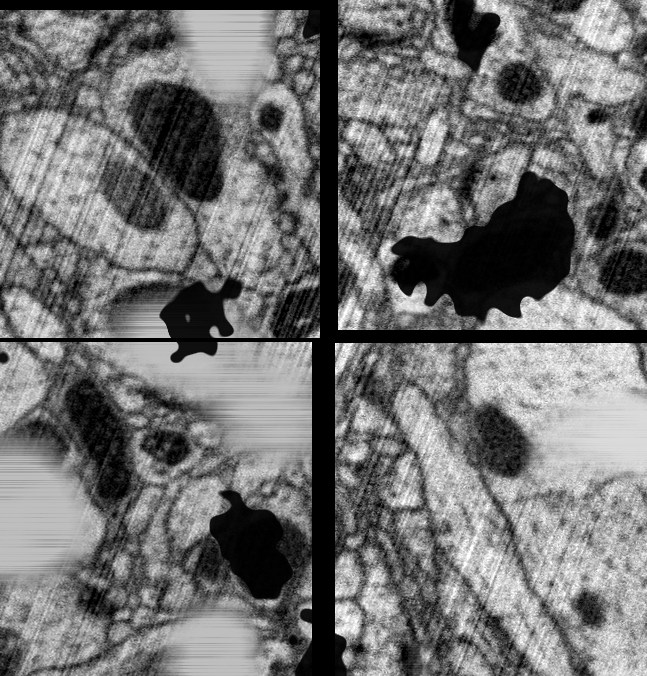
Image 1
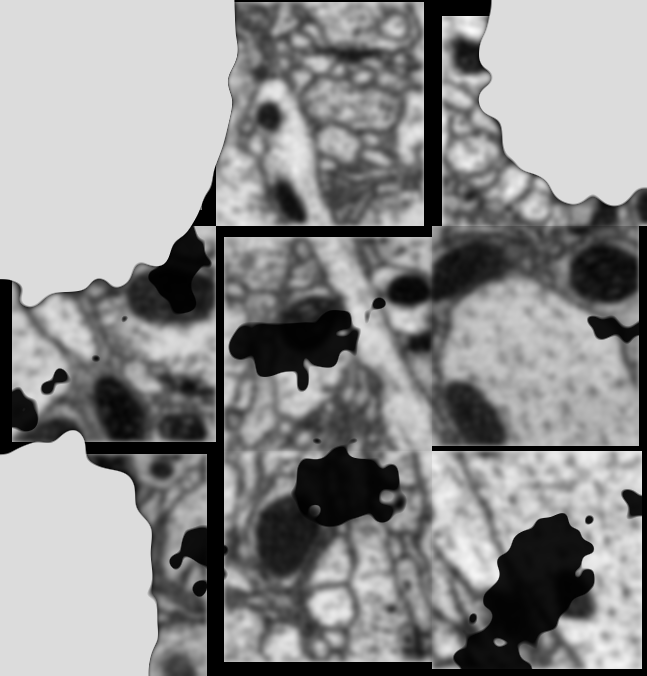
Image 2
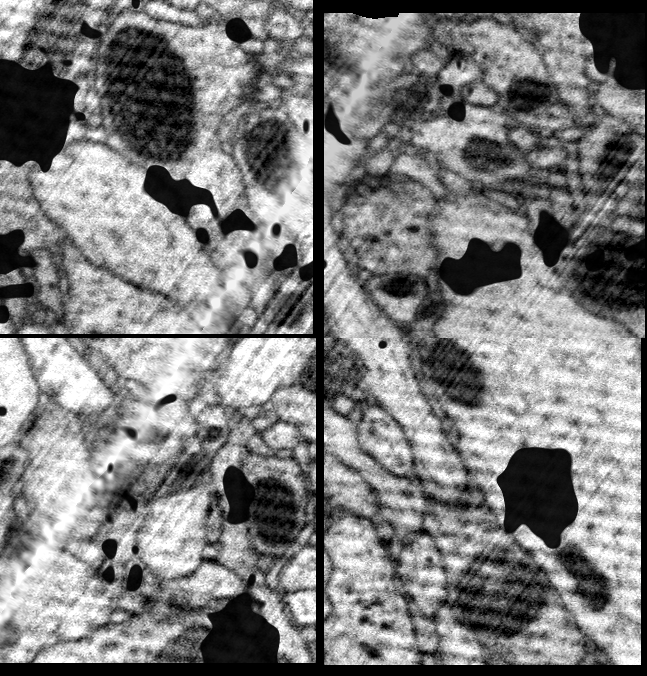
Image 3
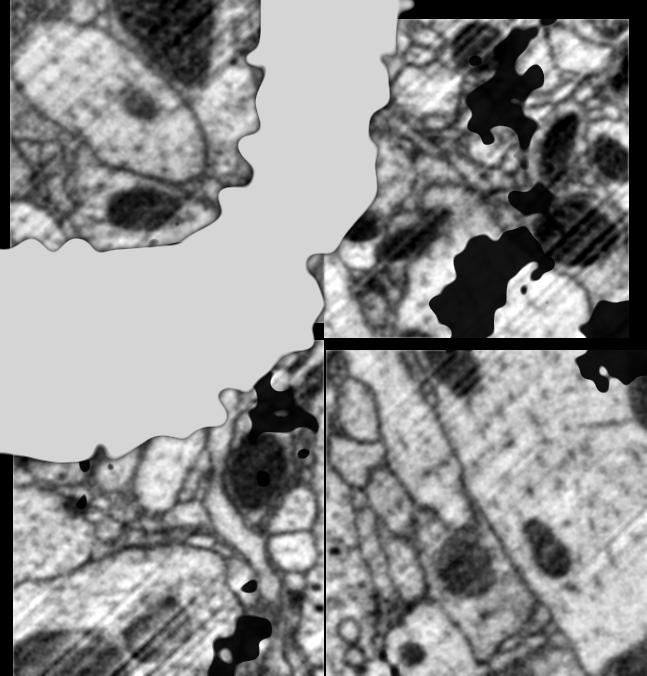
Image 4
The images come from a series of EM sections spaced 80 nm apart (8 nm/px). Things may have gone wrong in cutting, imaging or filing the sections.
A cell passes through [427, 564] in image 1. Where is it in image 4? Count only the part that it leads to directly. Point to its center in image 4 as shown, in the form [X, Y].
[355, 461]

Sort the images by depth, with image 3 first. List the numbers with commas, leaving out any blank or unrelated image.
3, 4, 2, 1

